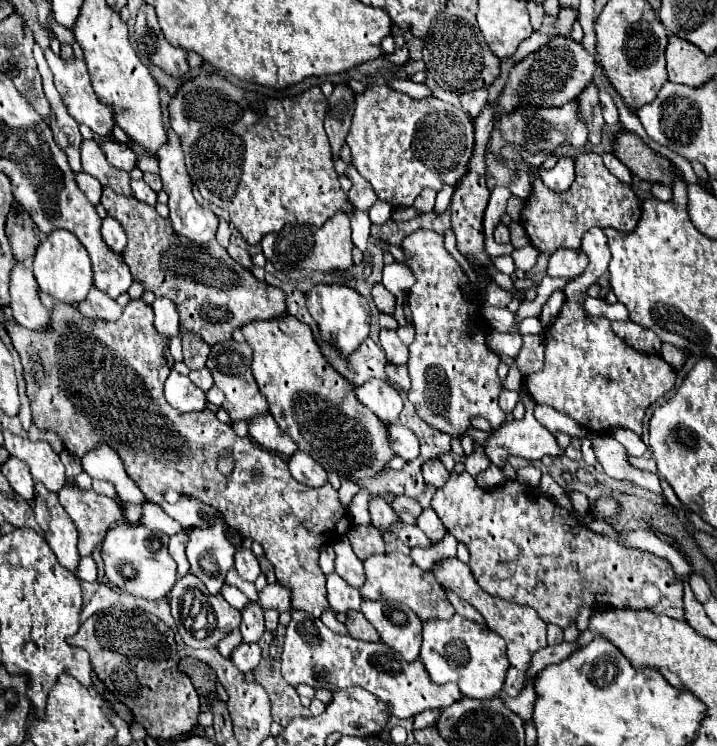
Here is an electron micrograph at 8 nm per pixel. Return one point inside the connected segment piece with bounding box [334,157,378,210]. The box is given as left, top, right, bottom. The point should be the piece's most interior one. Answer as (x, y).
(362, 192)

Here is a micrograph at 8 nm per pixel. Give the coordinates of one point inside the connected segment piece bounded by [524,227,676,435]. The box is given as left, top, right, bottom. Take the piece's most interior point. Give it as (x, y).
(590, 374)

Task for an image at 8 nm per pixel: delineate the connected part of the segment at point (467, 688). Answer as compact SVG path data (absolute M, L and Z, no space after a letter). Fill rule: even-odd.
M454 615L448 621L426 621L424 623L424 641L420 659L424 661L432 681L436 683L456 683L466 697L472 699L492 699L496 697L506 679L508 659L506 643L500 635L490 631L476 621L468 621L460 615Z

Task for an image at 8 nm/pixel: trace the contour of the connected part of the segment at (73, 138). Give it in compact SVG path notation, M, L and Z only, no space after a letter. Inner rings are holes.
M34 45L34 57L36 57L36 63L38 63L38 71L42 75L42 81L44 81L44 93L46 93L46 99L50 103L50 119L48 119L48 125L54 133L54 141L56 145L68 155L68 161L70 161L70 167L74 173L80 173L82 171L82 165L80 165L80 143L82 143L82 137L80 137L80 131L78 131L78 123L68 115L56 87L54 87L54 81L52 81L52 73L48 69L48 63L44 59L44 53L40 49L40 45Z

